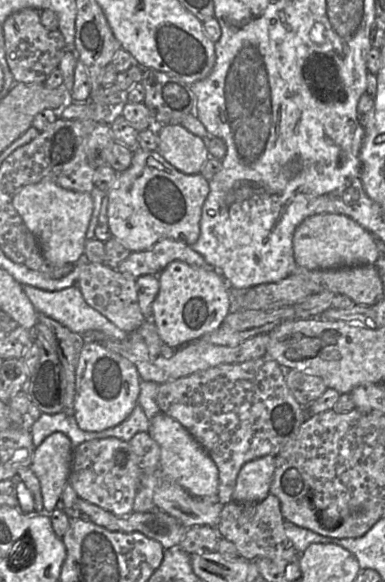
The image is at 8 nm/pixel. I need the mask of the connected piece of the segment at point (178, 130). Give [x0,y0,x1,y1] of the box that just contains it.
[156,124,209,174]

